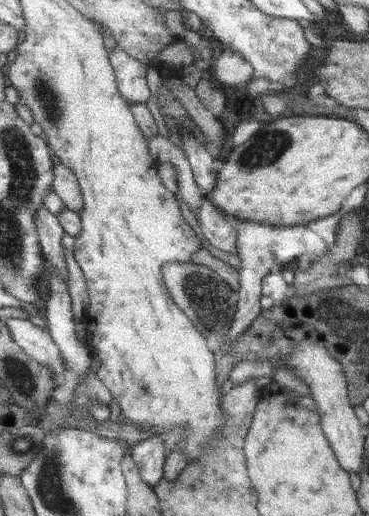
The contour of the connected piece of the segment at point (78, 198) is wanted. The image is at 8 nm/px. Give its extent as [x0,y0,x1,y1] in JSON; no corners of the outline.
[54,161,86,213]

